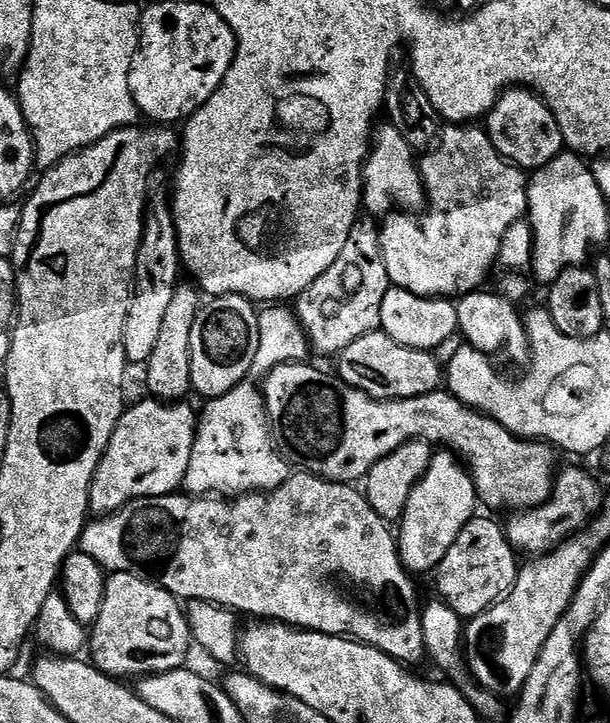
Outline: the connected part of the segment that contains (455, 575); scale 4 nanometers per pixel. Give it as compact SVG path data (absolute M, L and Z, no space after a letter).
M483 514L477 515L446 550L446 558L434 569L439 599L450 605L461 618L482 614L493 604L507 596L516 581L518 571L517 553L508 542L505 531Z

